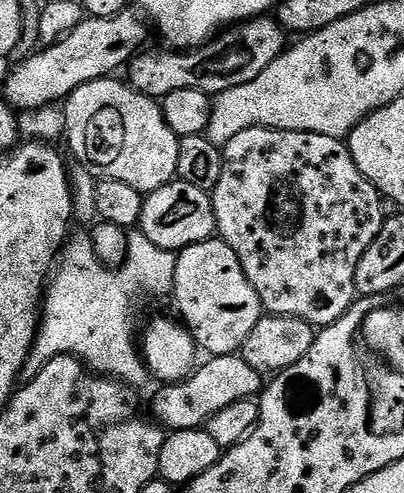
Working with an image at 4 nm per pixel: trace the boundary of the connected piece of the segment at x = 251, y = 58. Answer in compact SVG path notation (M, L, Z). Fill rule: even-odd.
M270 16L252 18L249 22L240 22L236 26L231 26L210 39L204 46L195 46L189 50L179 50L177 52L166 52L170 54L146 54L142 52L129 63L130 78L129 85L138 90L141 94L146 94L149 98L161 100L167 98L172 92L183 90L184 88L196 88L200 92L217 96L230 90L233 86L248 84L272 64L288 48L287 31L283 30L282 23Z

